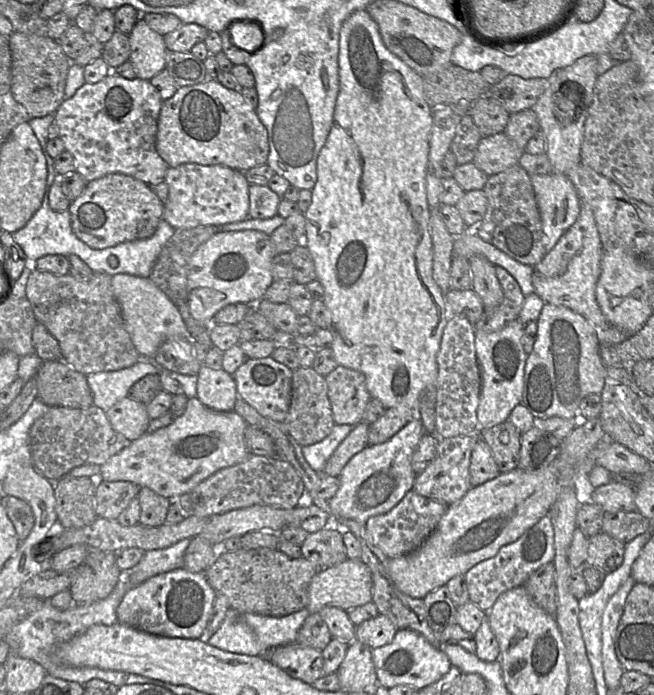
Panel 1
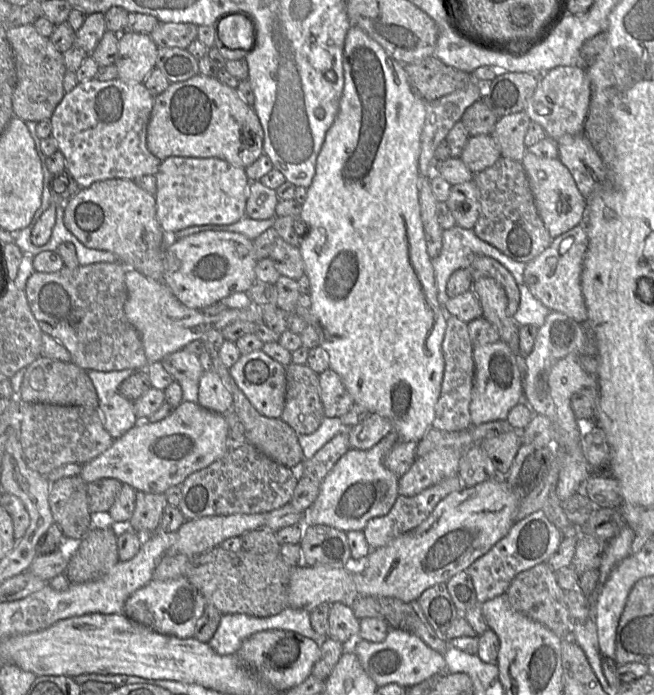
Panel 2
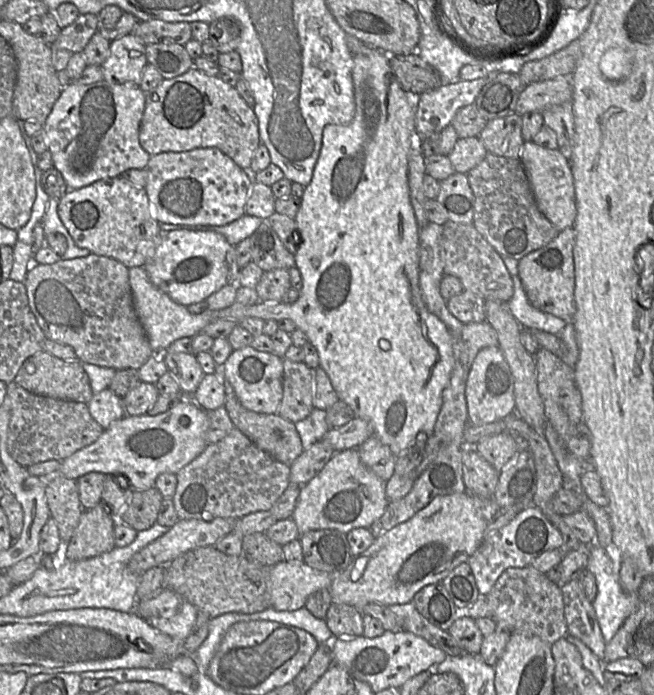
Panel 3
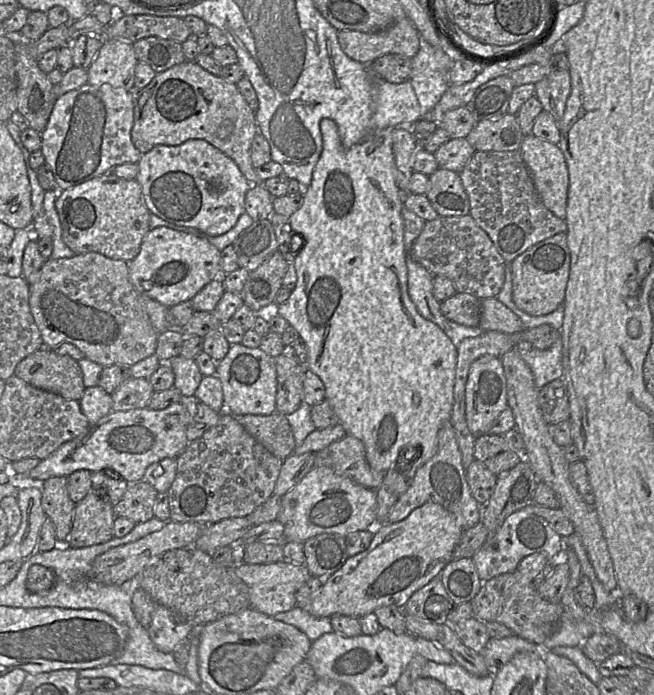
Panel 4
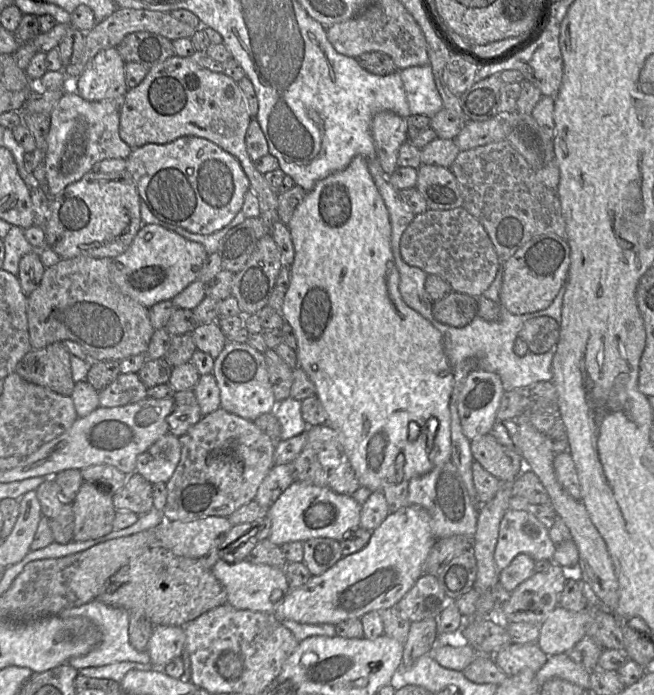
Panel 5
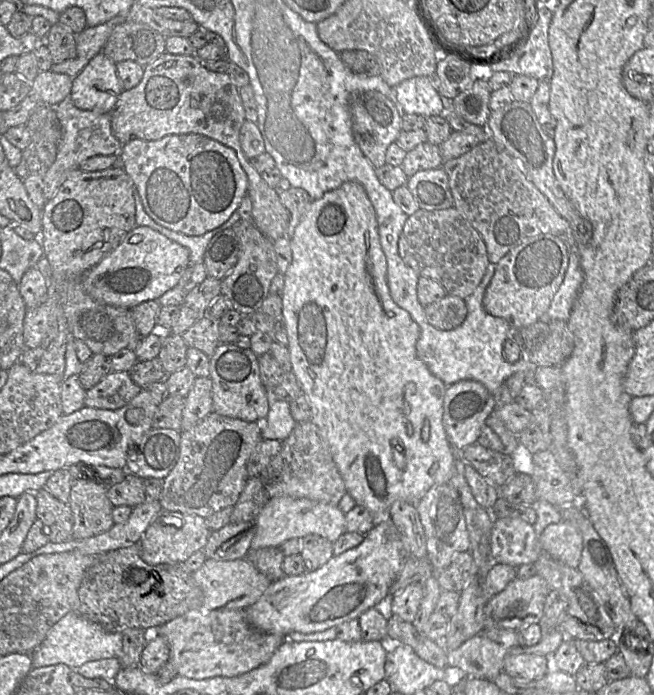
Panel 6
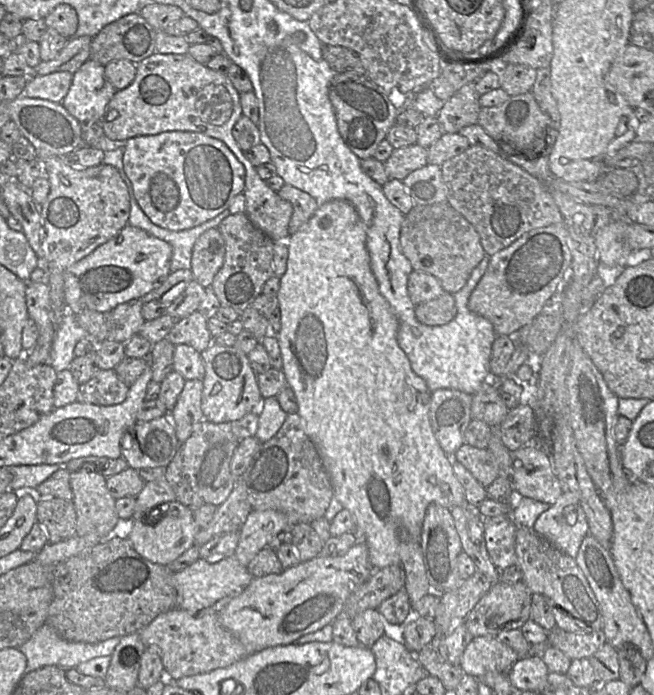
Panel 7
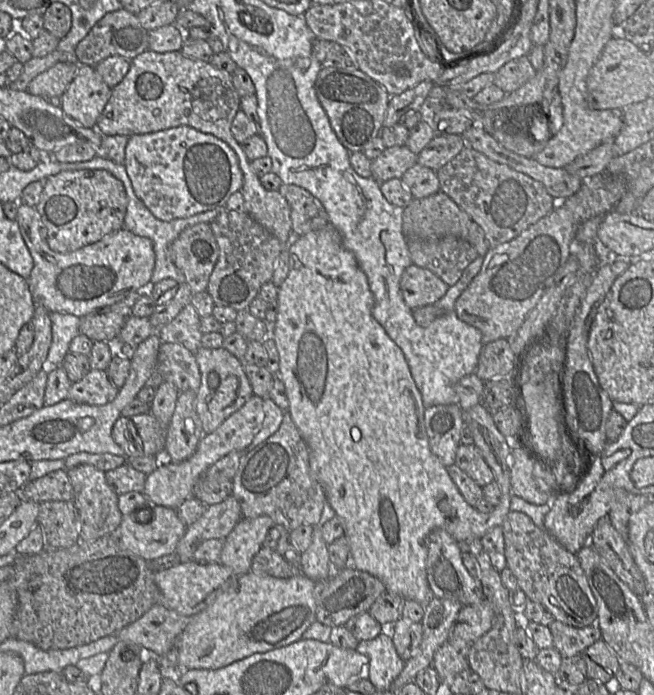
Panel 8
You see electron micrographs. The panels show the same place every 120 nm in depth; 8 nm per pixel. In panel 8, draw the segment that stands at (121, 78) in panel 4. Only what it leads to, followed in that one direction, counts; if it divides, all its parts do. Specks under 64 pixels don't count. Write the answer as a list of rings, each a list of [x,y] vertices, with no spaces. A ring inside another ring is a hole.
[[[79,65],[77,73],[61,95],[61,108],[65,114],[86,128],[96,128],[112,88],[97,74],[95,67]]]

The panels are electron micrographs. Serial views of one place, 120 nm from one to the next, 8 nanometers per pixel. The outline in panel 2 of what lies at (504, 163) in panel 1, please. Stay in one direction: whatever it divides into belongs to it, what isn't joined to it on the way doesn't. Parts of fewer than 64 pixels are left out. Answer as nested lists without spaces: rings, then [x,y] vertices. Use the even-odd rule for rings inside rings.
[[[477,135],[468,139],[460,159],[475,174],[494,165],[500,157],[500,147],[491,135]]]

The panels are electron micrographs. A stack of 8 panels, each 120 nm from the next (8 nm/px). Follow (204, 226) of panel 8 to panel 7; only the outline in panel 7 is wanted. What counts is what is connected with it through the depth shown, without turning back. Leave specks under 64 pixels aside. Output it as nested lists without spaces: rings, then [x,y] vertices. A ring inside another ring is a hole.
[[[218,228],[209,229],[196,240],[191,258],[193,280],[211,288],[225,258],[225,241]]]

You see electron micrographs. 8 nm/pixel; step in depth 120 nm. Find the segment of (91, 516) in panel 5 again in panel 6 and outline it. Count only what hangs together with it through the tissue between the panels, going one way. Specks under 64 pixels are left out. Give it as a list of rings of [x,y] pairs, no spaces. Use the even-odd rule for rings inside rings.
[[[75,478],[69,507],[73,513],[73,539],[83,540],[108,531],[113,525],[113,505],[107,488],[86,478]]]

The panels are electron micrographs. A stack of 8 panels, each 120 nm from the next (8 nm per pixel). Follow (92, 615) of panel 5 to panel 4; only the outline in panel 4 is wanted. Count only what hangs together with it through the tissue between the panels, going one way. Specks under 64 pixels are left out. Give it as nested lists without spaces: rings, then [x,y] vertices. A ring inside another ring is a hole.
[[[111,606],[68,607],[69,609],[94,609],[105,612],[129,629],[125,650],[117,659],[117,664],[139,665],[150,669],[165,669],[177,674],[184,674],[184,668],[175,660],[173,653],[159,650],[149,636],[148,629],[143,627],[135,617],[133,610],[124,612]]]

